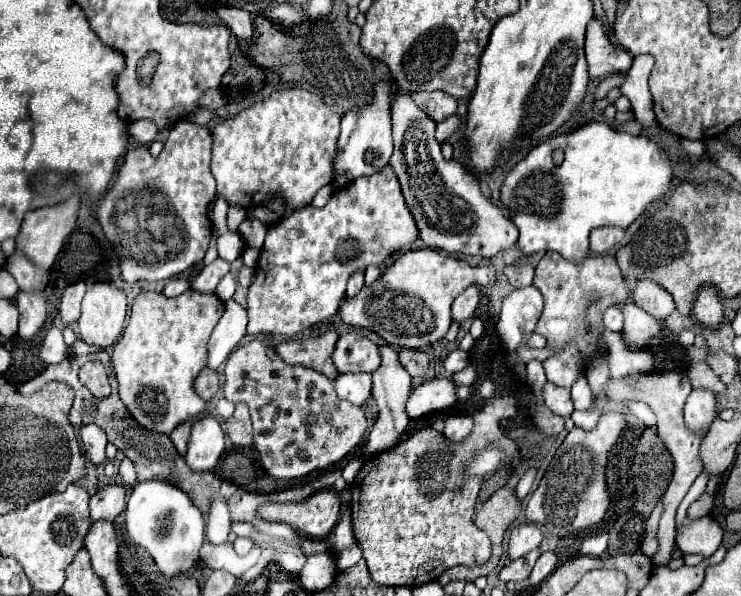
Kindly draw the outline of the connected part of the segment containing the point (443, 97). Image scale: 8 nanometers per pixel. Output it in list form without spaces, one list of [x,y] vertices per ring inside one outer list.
[[[437,90],[437,92],[413,92],[411,98],[435,122],[443,122],[447,116],[457,112],[457,100],[441,90]]]

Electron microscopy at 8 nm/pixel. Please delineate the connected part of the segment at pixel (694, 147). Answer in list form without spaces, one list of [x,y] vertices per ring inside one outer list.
[[[681,140],[681,144],[683,144],[683,150],[691,156],[691,158],[701,158],[703,156],[703,152],[705,152],[705,148],[703,148],[703,142],[697,142],[697,140]]]

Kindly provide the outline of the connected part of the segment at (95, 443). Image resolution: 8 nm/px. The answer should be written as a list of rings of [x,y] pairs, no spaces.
[[[95,424],[83,426],[81,428],[81,442],[83,442],[85,454],[87,454],[91,464],[101,464],[105,460],[107,436],[105,436],[105,432],[101,428],[97,428]]]

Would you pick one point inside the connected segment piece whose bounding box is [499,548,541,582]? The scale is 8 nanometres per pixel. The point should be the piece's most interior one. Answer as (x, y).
(518, 570)

